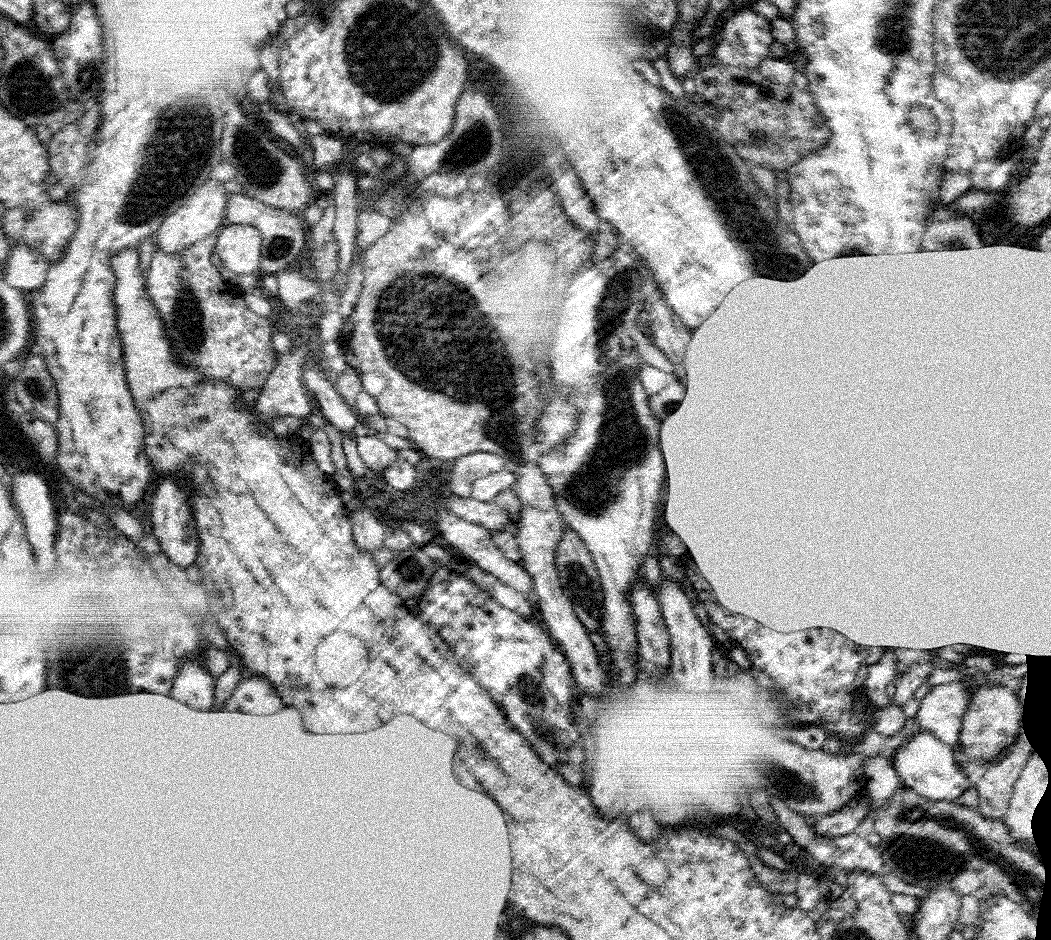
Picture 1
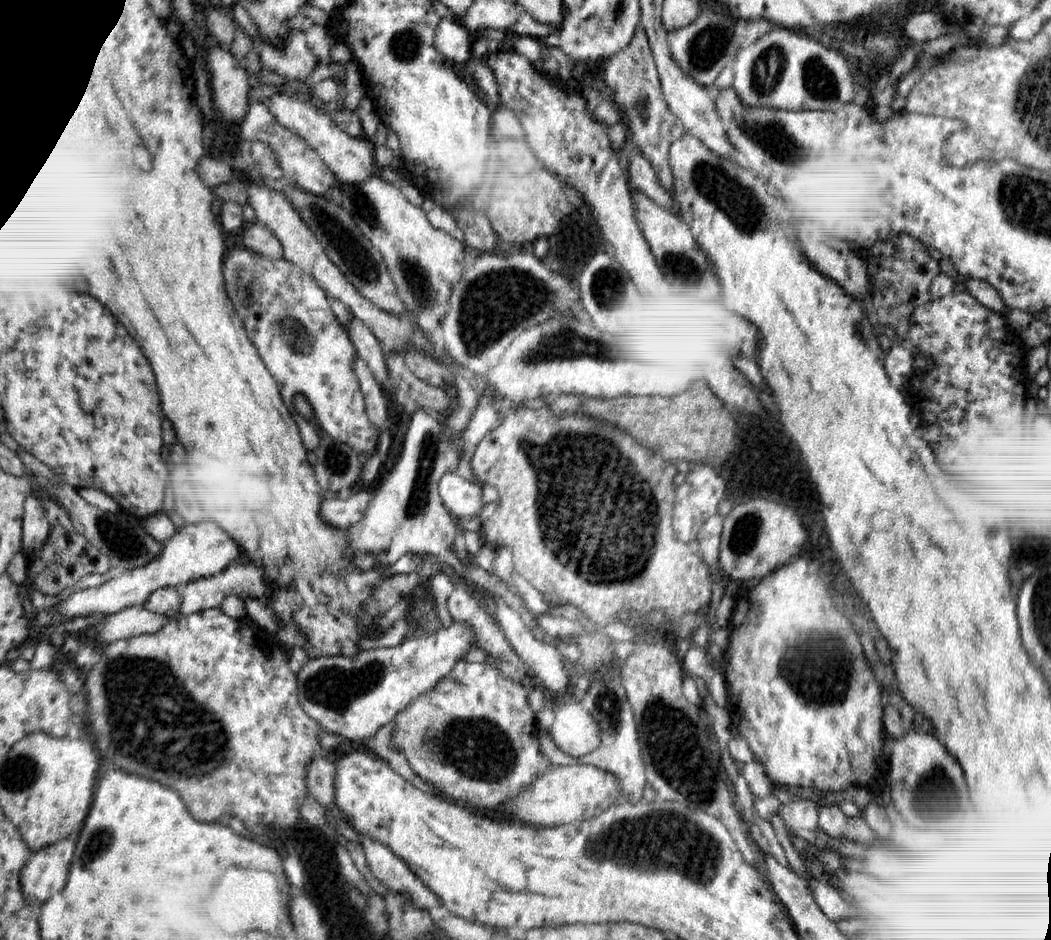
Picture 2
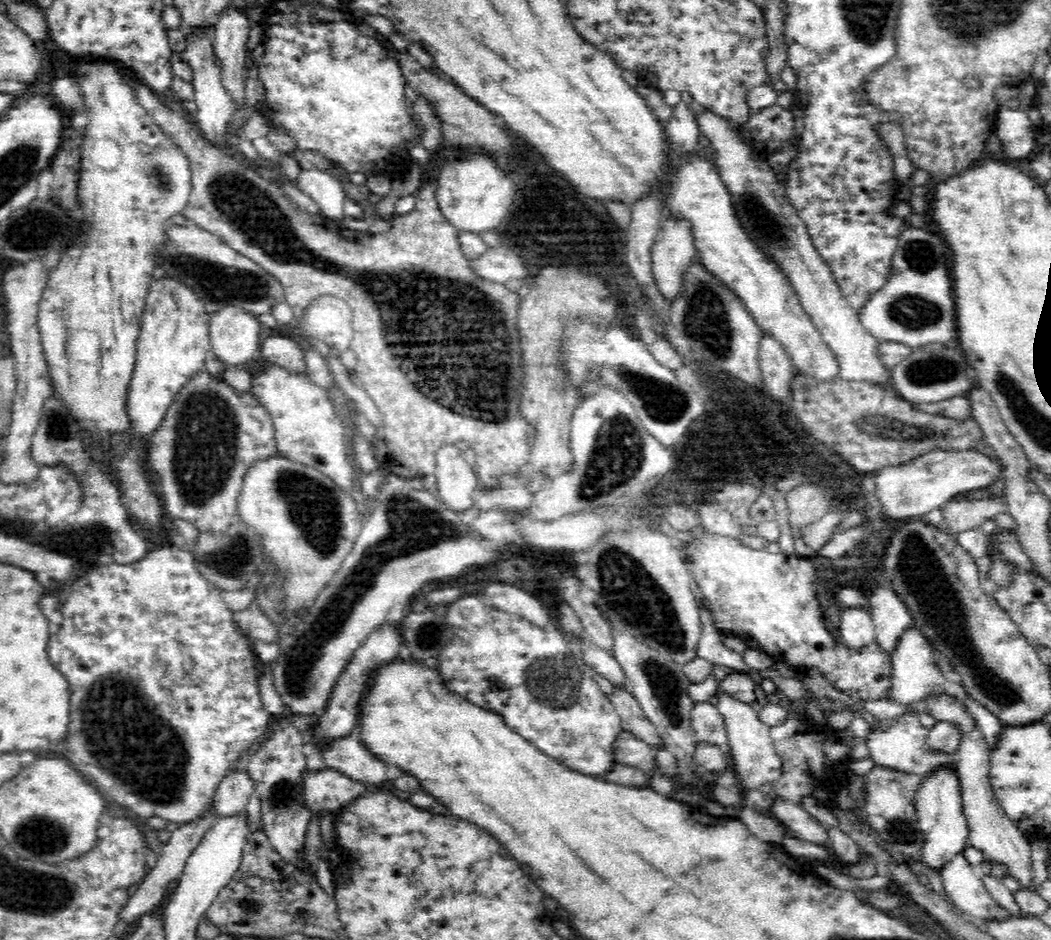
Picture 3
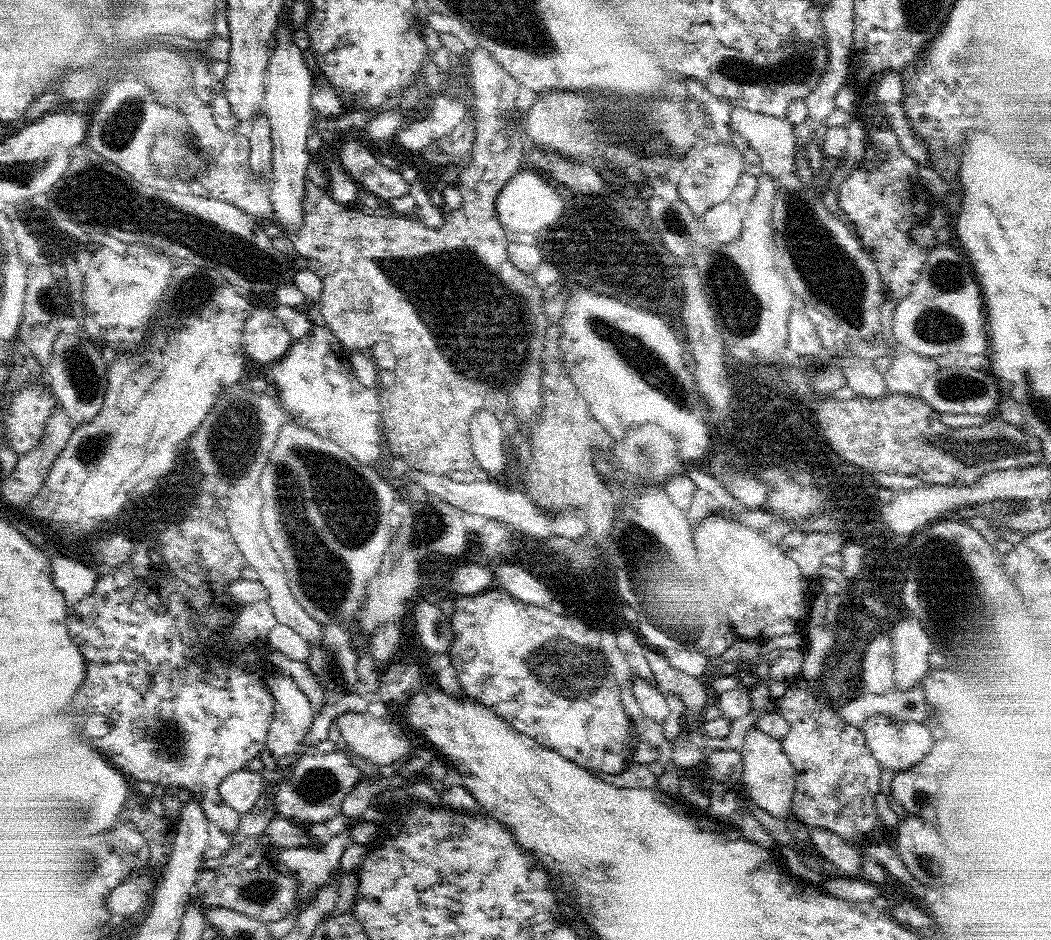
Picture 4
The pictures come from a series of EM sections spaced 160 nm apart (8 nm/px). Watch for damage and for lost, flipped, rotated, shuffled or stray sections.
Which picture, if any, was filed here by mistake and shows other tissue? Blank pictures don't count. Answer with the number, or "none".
none

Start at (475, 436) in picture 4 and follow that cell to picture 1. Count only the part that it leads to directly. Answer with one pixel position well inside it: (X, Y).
(399, 478)

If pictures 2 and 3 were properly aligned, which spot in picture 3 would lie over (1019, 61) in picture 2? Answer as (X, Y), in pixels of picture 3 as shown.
(1000, 68)

